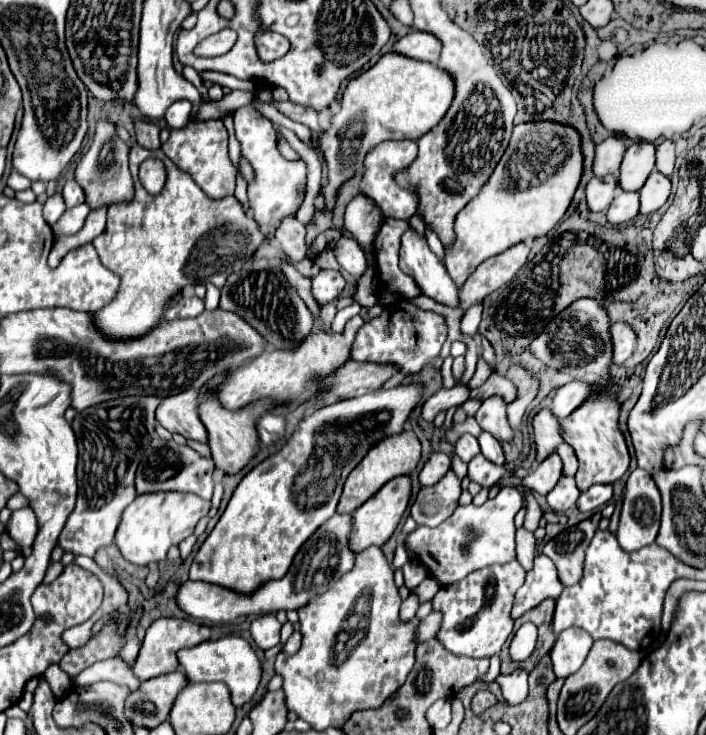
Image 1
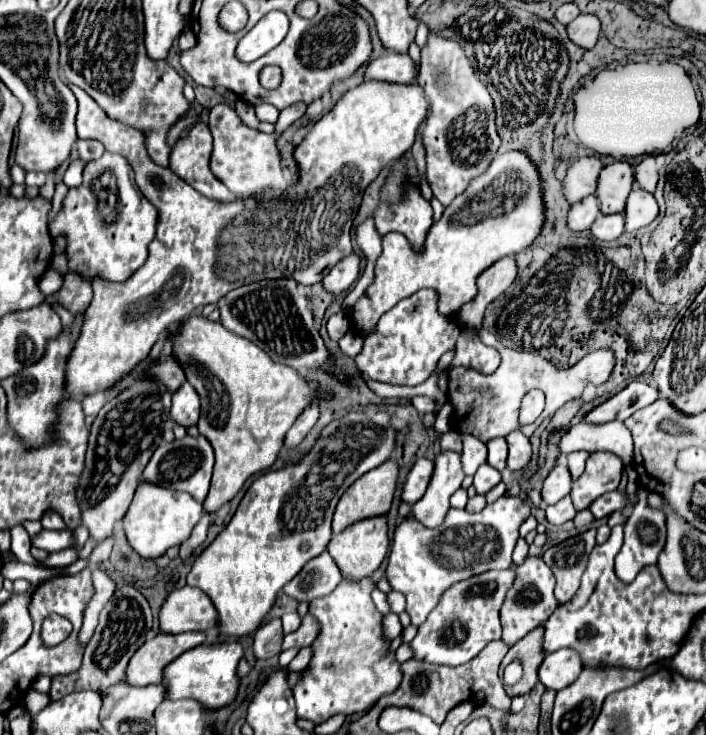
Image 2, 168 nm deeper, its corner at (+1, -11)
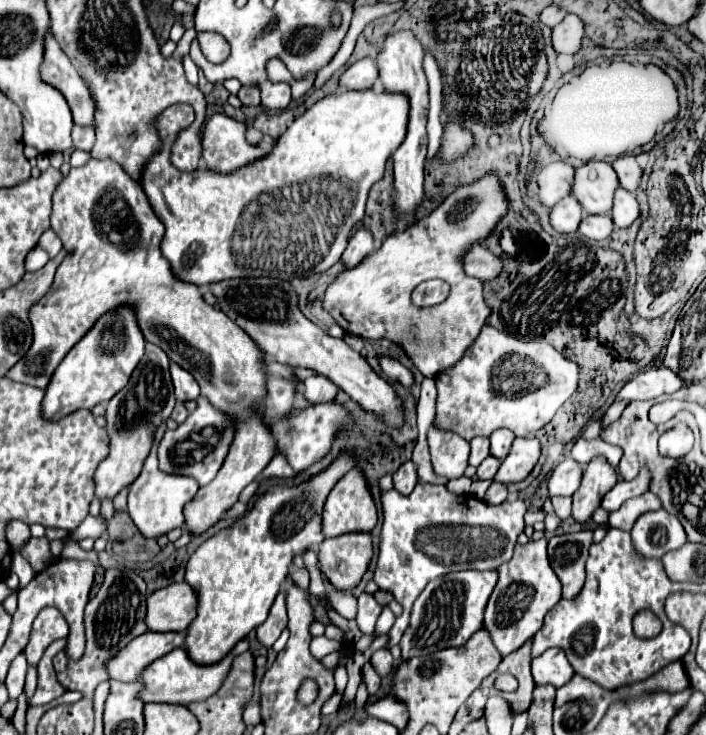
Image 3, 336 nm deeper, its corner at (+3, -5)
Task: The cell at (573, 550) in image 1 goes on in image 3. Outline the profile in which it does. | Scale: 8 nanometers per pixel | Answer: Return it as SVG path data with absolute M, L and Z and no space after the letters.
M592 531L554 535L548 541L548 557L562 583L562 597L572 599L584 585L584 563L592 545Z

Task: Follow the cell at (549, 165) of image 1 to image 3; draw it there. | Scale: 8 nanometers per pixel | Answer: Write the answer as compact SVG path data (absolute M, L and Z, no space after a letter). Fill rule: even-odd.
M488 171L486 177L480 177L472 185L452 191L428 217L414 221L406 231L388 235L380 249L358 267L340 273L326 289L322 299L324 309L350 335L362 339L386 337L392 343L400 343L424 377L436 377L464 355L490 315L482 297L482 281L464 273L462 257L476 243L486 241L508 211L510 201L498 173ZM428 279L446 281L450 295L440 305L418 309L410 303L410 293Z

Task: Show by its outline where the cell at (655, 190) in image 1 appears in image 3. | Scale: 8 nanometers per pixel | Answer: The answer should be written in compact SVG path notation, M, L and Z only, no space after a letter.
M618 189L616 195L614 195L614 207L612 207L612 219L614 219L614 225L624 229L628 225L632 225L636 219L640 217L640 205L638 205L638 199L626 191L626 189Z

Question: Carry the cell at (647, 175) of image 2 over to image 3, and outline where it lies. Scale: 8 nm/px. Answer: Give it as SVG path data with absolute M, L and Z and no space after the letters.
M626 155L626 157L620 157L612 163L614 171L618 173L618 179L620 179L620 185L628 191L636 191L638 185L640 185L640 179L642 179L642 167L638 165L636 157L634 155Z

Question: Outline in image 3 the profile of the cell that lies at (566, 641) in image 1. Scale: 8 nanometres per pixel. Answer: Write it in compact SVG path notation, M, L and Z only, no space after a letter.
M548 649L542 655L532 659L532 675L536 685L554 685L562 687L574 675L572 665L568 663L562 649Z

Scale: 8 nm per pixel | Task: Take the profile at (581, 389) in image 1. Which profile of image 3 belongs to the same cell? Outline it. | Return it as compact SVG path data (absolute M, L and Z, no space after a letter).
M658 367L658 369L648 369L638 373L632 381L628 381L622 391L616 395L616 401L646 401L646 399L656 399L664 393L674 393L682 389L686 383L672 373L670 369Z

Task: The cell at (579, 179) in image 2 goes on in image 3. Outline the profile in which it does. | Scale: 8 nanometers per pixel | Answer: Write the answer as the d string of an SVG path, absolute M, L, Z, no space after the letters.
M554 161L540 169L538 175L538 199L546 207L554 207L562 197L572 195L572 183L574 183L574 165L566 161Z

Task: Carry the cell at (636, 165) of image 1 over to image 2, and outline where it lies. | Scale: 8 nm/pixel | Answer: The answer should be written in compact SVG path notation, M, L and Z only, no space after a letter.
M616 161L606 165L596 181L596 199L600 203L602 215L622 213L628 191L632 189L632 165L626 161Z

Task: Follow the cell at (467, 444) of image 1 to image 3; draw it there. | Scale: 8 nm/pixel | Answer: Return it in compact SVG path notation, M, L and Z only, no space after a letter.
M474 437L474 439L470 441L470 457L468 457L468 465L478 467L488 455L490 455L488 437Z

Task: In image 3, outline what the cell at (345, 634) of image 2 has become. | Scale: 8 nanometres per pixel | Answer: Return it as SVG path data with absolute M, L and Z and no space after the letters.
M314 679L304 681L298 689L298 701L300 703L312 703L316 697L318 697L318 685L314 683Z

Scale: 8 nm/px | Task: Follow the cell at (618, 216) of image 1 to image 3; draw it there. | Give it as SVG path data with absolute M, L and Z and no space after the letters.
M588 215L580 223L580 233L588 239L606 239L614 229L614 221L610 221L610 215Z

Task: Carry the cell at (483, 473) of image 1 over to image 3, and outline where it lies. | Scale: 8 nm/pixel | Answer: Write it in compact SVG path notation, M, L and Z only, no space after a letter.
M486 457L480 465L478 465L478 473L476 473L476 477L478 479L492 479L494 475L496 475L496 471L498 471L498 467L500 467L500 461L496 459L496 457Z

